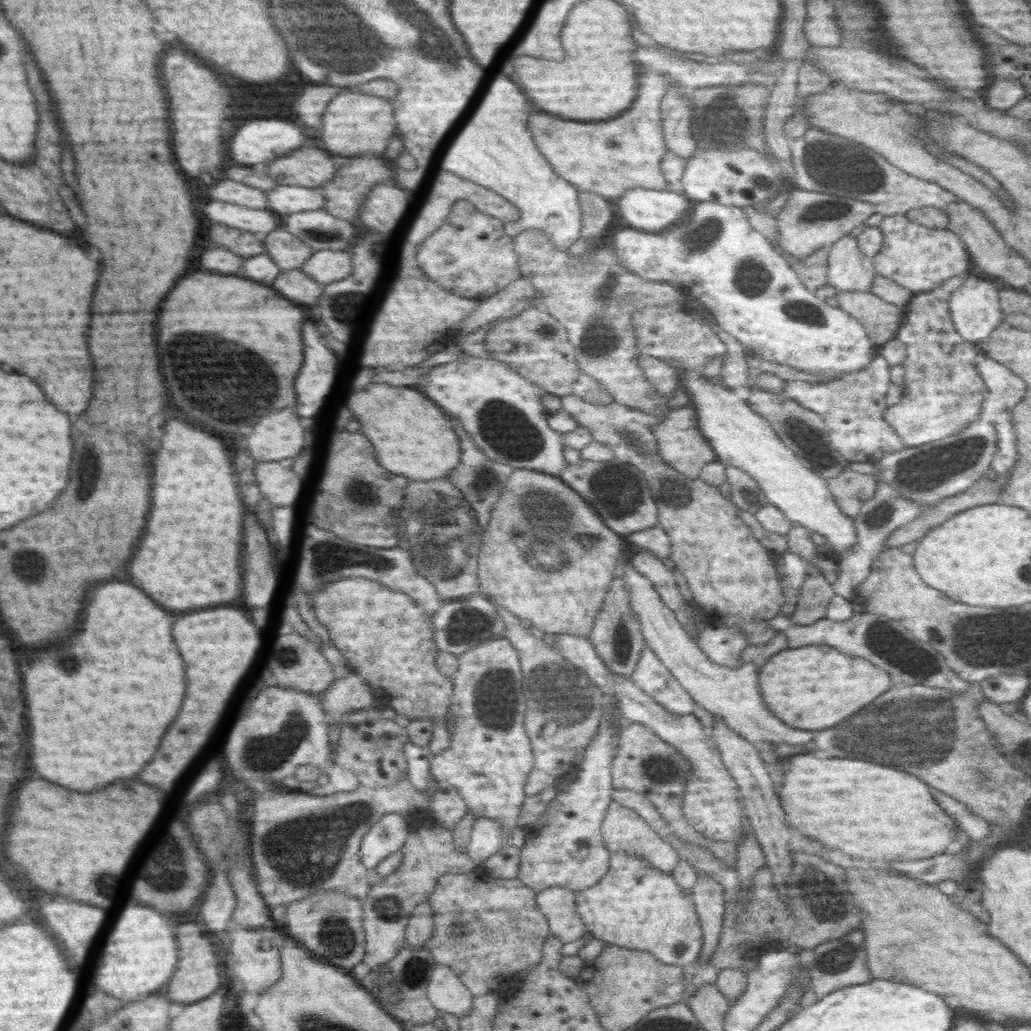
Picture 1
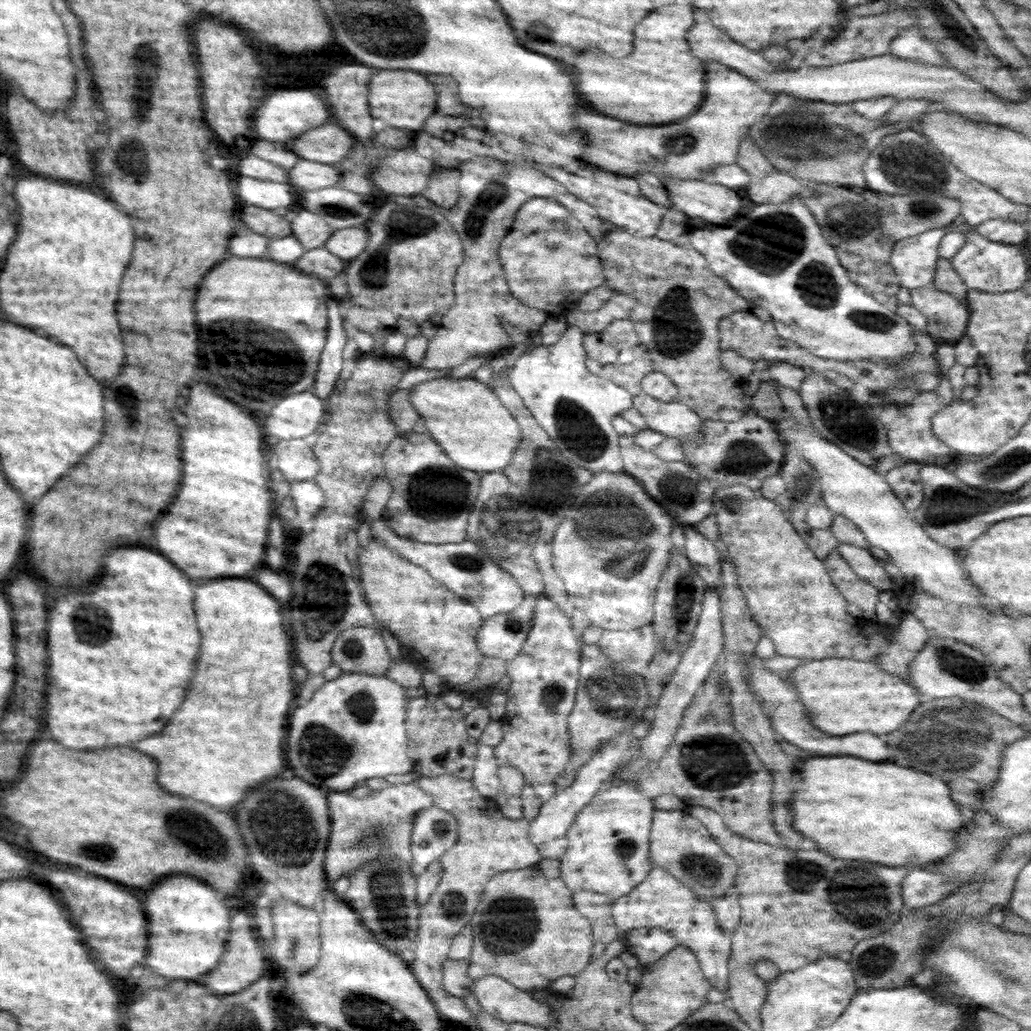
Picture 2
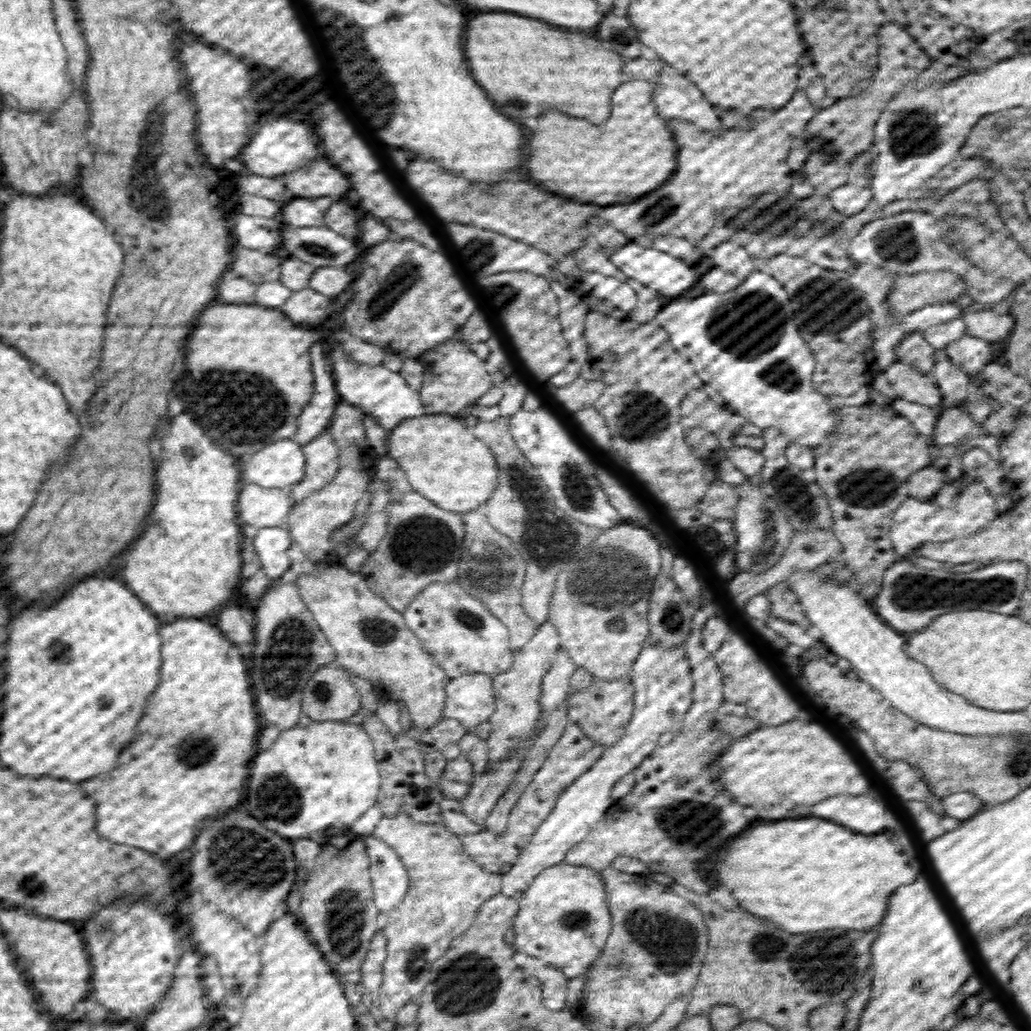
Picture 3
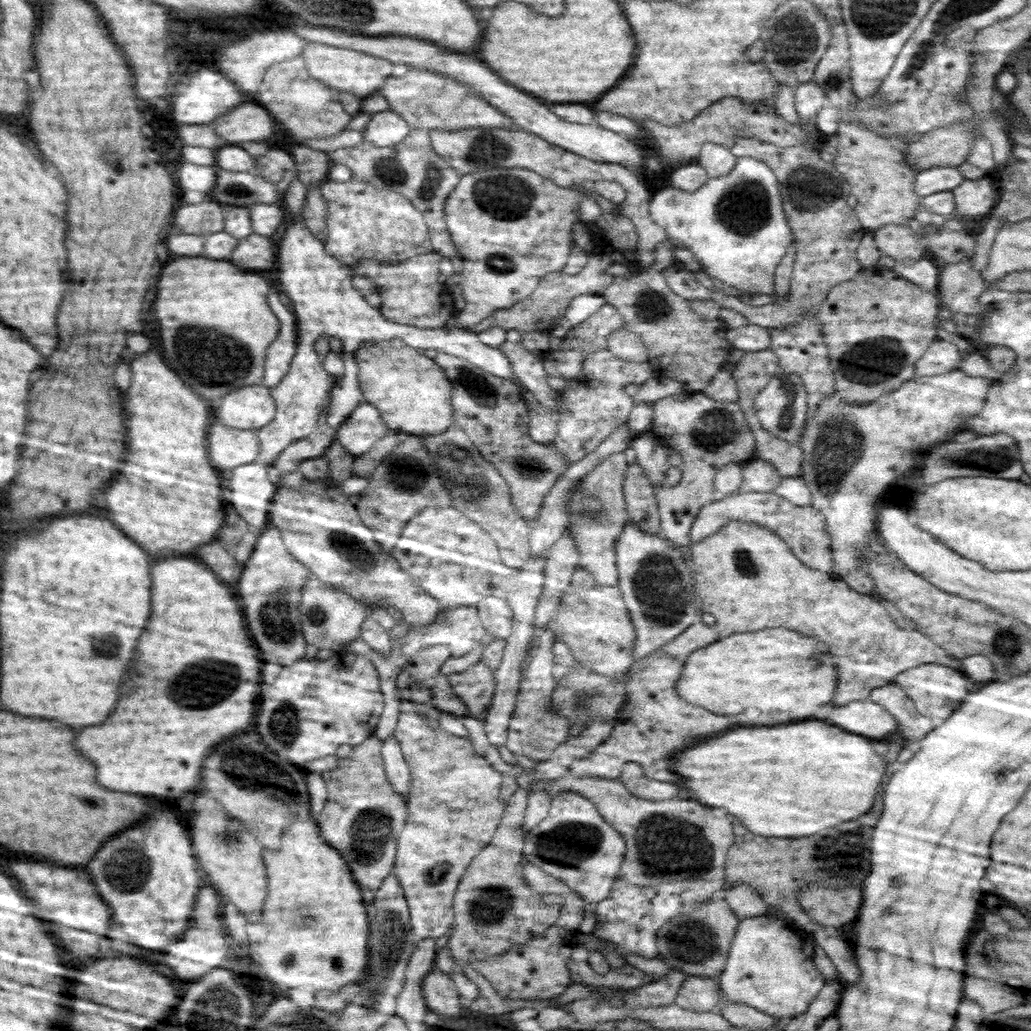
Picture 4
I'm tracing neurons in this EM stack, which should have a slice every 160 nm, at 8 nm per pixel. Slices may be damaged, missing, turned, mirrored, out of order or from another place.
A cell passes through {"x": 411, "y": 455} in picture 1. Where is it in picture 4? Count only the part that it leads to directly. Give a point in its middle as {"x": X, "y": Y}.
{"x": 413, "y": 393}

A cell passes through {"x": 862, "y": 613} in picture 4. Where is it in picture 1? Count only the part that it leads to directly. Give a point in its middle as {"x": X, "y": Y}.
{"x": 733, "y": 579}

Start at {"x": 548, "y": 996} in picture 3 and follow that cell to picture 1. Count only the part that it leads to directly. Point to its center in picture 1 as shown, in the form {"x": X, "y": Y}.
{"x": 559, "y": 903}

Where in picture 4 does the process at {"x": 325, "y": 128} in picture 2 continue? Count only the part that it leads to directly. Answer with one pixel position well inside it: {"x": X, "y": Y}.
{"x": 249, "y": 123}

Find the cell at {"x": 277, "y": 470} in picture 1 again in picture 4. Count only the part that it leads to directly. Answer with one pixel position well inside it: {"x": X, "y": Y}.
{"x": 230, "y": 448}

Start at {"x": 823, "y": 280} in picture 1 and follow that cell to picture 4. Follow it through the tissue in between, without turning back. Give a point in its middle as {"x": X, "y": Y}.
{"x": 826, "y": 231}

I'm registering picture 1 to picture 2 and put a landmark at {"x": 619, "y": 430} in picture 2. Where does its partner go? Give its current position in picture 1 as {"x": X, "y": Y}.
{"x": 550, "y": 429}

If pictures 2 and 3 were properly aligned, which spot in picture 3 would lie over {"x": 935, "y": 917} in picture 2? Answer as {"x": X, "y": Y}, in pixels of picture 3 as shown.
{"x": 907, "y": 987}

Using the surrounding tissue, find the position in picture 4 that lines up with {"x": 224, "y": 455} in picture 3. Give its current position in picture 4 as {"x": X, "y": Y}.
{"x": 204, "y": 399}

